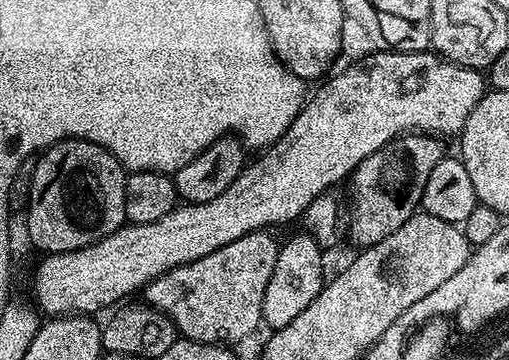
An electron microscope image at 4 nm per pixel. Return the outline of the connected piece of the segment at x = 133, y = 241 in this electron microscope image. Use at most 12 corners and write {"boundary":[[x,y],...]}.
{"boundary":[[378,49],[326,77],[215,200],[33,274],[96,315],[285,226],[403,134],[460,135],[487,78]]}

